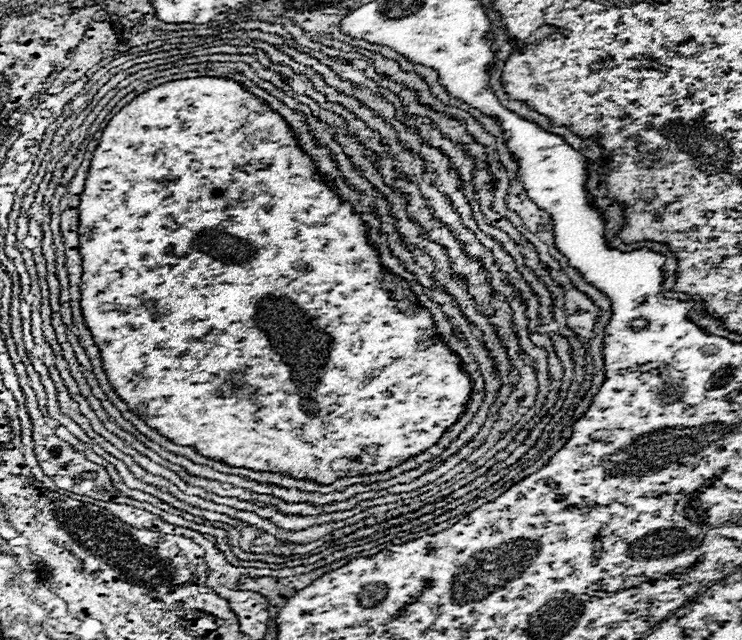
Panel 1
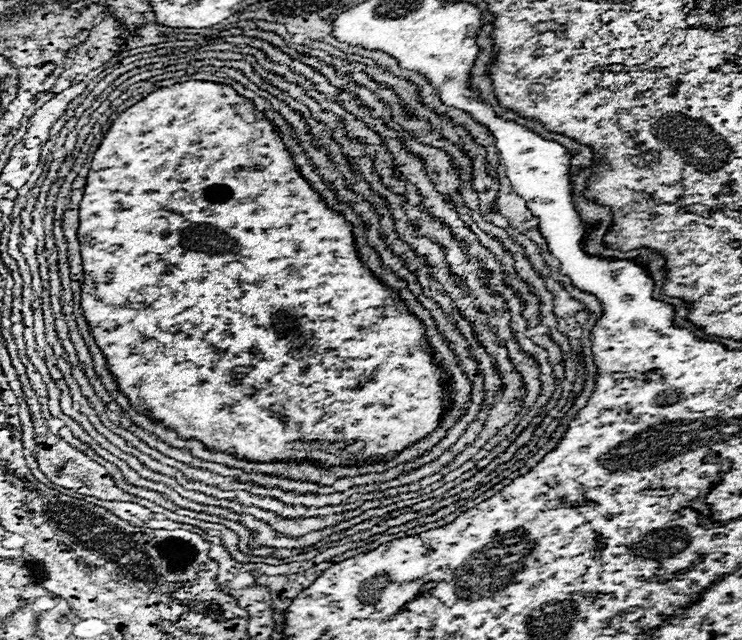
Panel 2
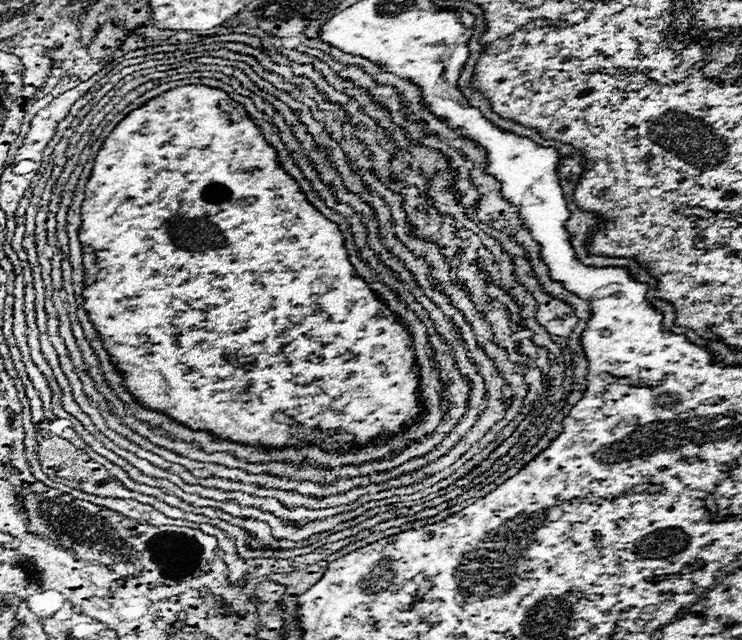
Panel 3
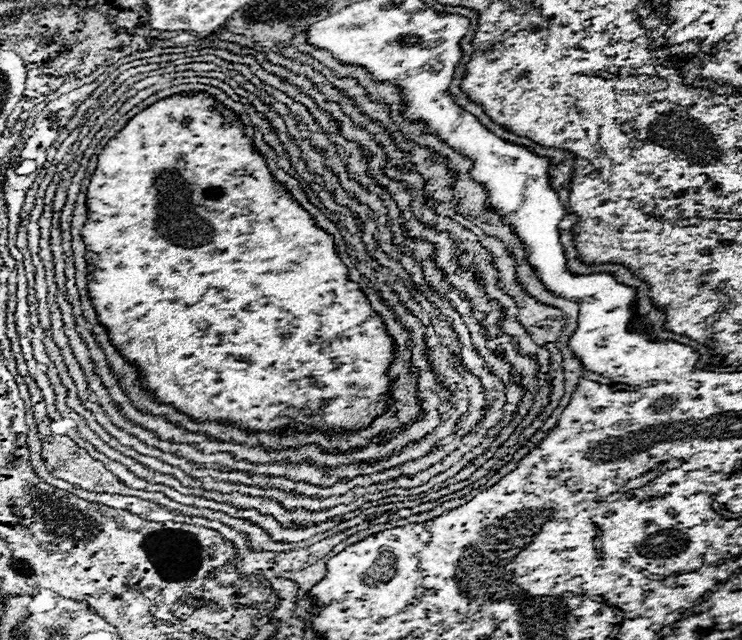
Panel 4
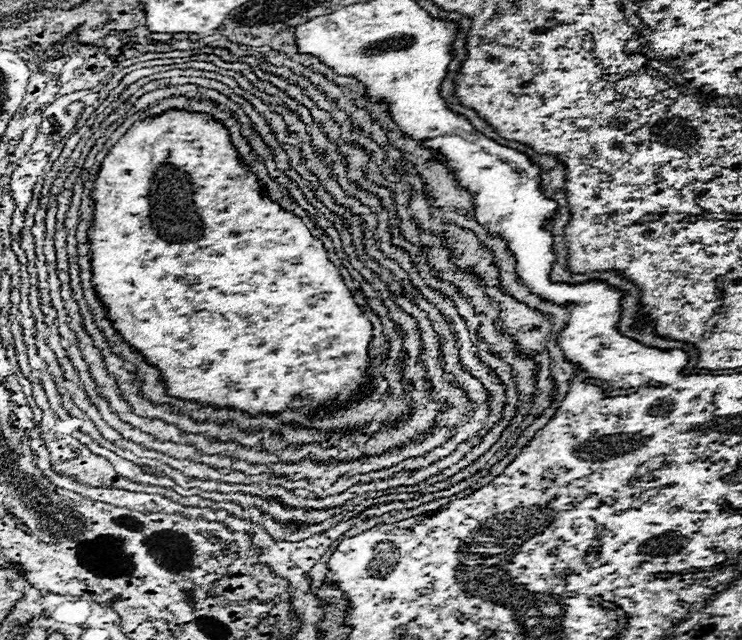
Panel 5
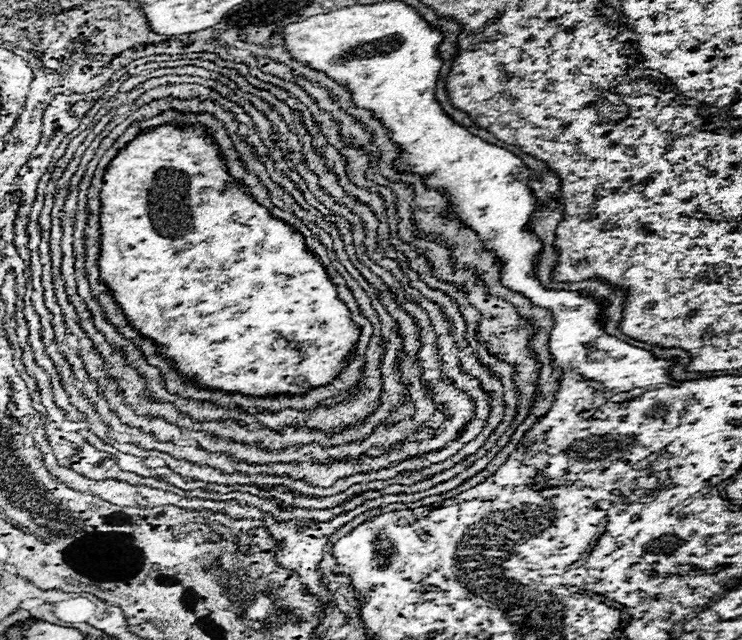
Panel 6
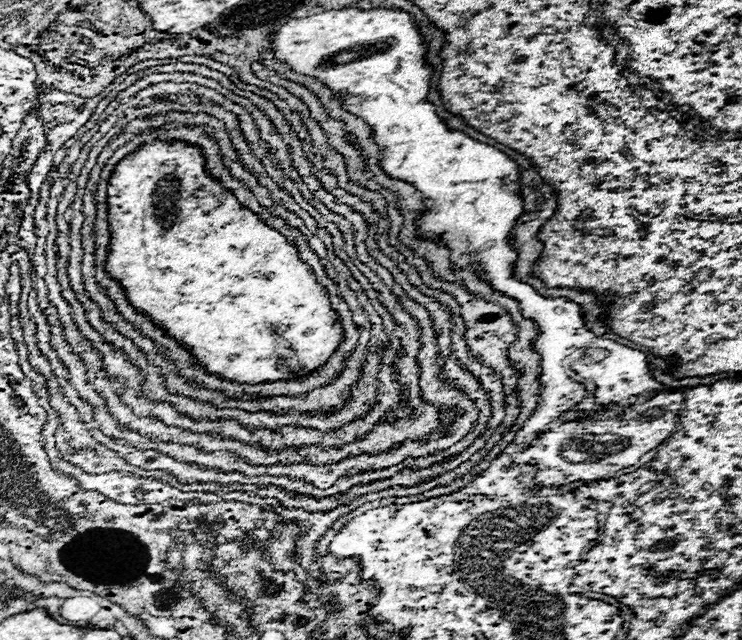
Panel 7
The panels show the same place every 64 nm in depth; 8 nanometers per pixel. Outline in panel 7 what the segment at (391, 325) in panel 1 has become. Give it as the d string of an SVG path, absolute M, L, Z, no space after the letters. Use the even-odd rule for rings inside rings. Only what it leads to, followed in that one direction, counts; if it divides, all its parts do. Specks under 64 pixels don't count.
M152 142L142 146L134 154L126 156L124 160L120 160L108 184L108 220L112 228L112 242L108 248L110 254L106 262L108 274L120 280L120 284L128 292L128 300L138 310L146 312L154 322L162 324L172 338L192 348L198 362L202 362L210 374L220 374L224 378L230 378L236 382L248 382L248 384L288 378L292 374L296 376L324 364L328 360L328 354L332 354L332 350L342 340L342 328L340 324L336 324L336 314L330 308L326 290L320 284L316 284L312 270L298 260L294 246L280 232L276 232L274 228L268 228L266 224L260 222L256 214L244 210L230 192L226 192L216 180L212 180L204 172L204 158L200 156L198 148L192 148L184 142L174 142L174 144Z

